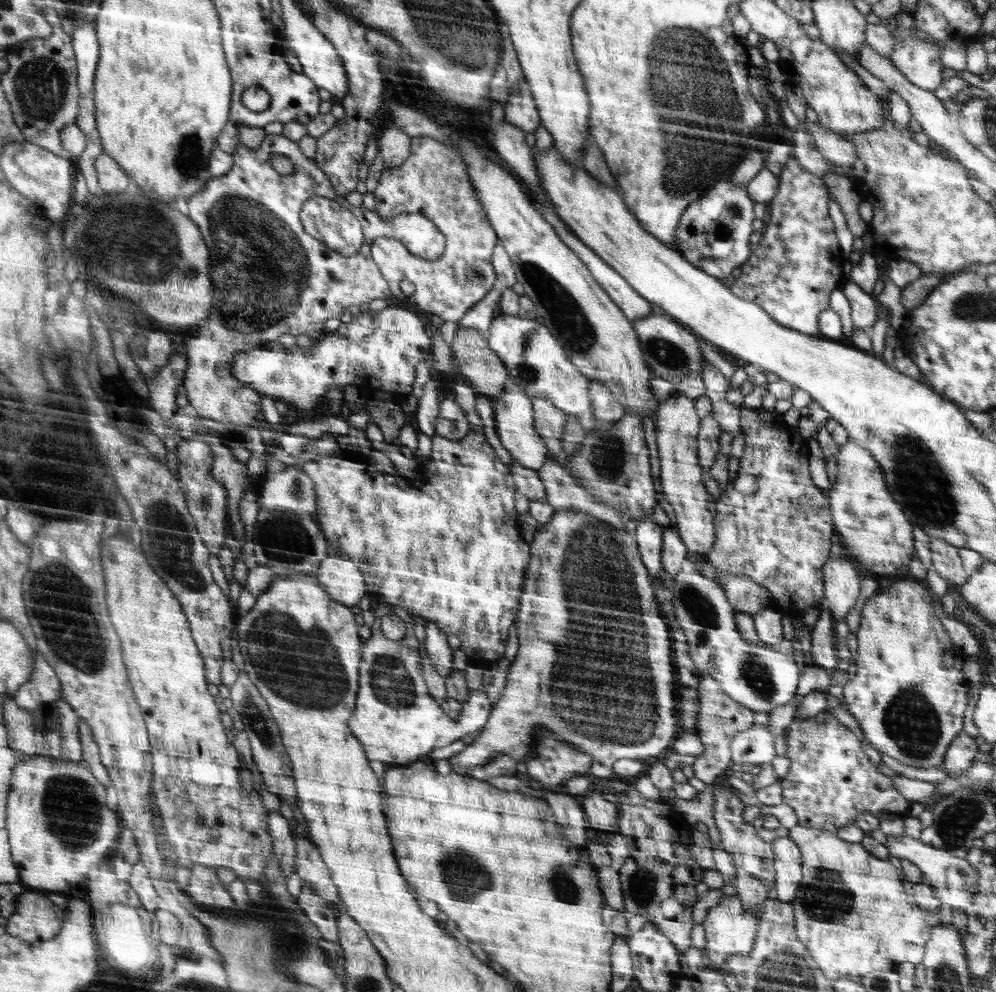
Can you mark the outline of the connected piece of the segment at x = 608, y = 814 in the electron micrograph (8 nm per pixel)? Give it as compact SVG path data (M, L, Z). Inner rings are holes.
M585 793L581 799L581 805L590 828L606 830L609 833L617 830L619 808L616 804L604 799L601 793Z

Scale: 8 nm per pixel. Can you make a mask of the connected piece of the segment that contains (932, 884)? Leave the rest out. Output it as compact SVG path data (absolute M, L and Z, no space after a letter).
M904 834L903 836L888 835L886 840L889 854L913 862L921 870L922 885L933 889L942 903L948 904L952 909L963 910L972 904L977 891L979 874L965 858L951 855L940 848L933 848L919 839Z

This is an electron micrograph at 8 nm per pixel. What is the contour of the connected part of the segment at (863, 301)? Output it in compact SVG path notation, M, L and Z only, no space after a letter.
M850 284L844 285L842 291L850 302L851 317L855 328L870 332L878 320L876 297L871 293L864 292L860 287Z

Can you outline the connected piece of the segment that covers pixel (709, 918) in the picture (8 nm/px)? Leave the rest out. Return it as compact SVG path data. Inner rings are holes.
M736 895L723 896L716 905L708 909L703 926L705 930L706 946L704 955L708 965L718 966L730 964L730 957L744 956L753 950L753 944L756 942L758 924L761 913L755 915L744 910L740 897Z

